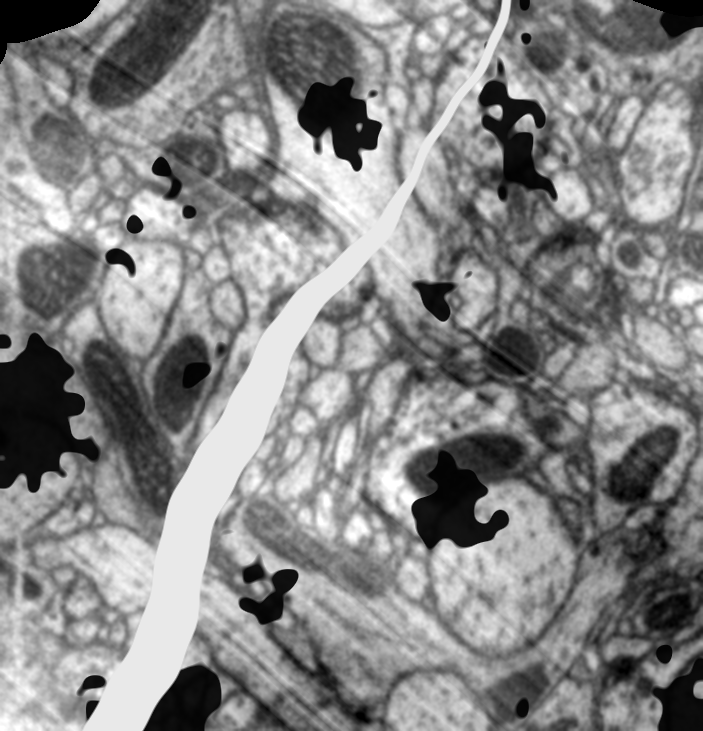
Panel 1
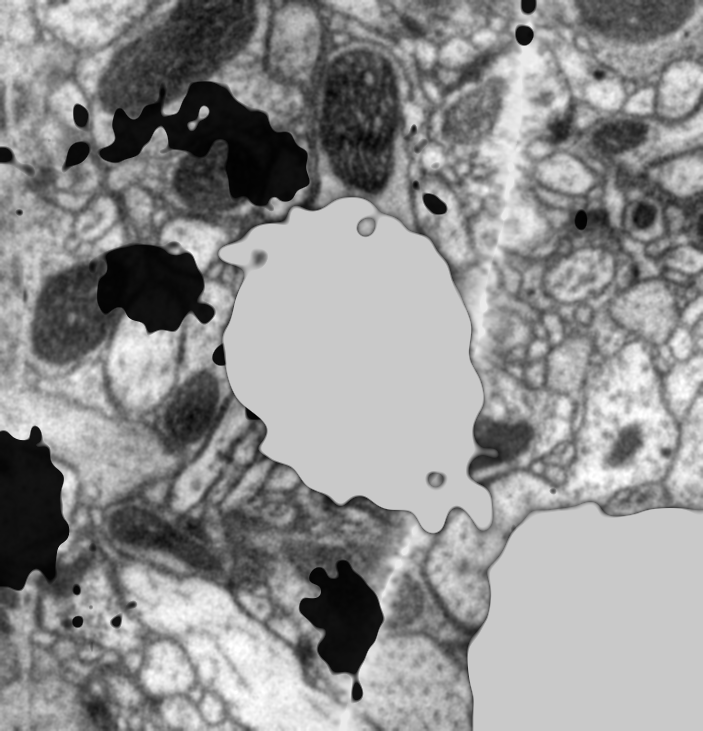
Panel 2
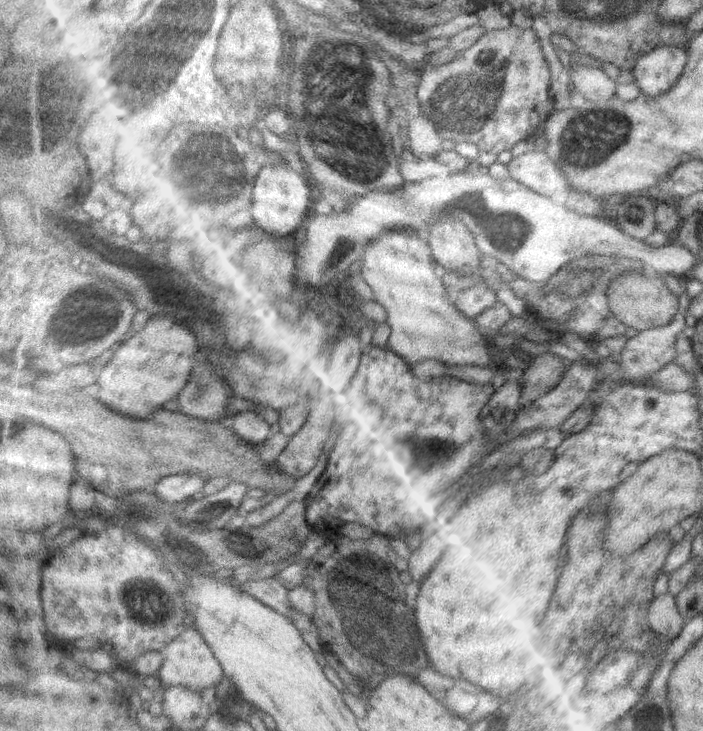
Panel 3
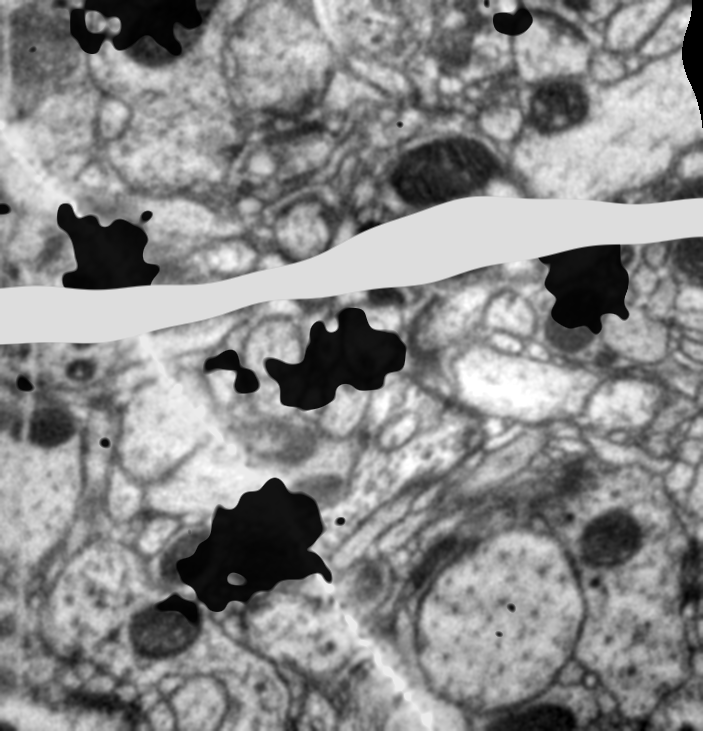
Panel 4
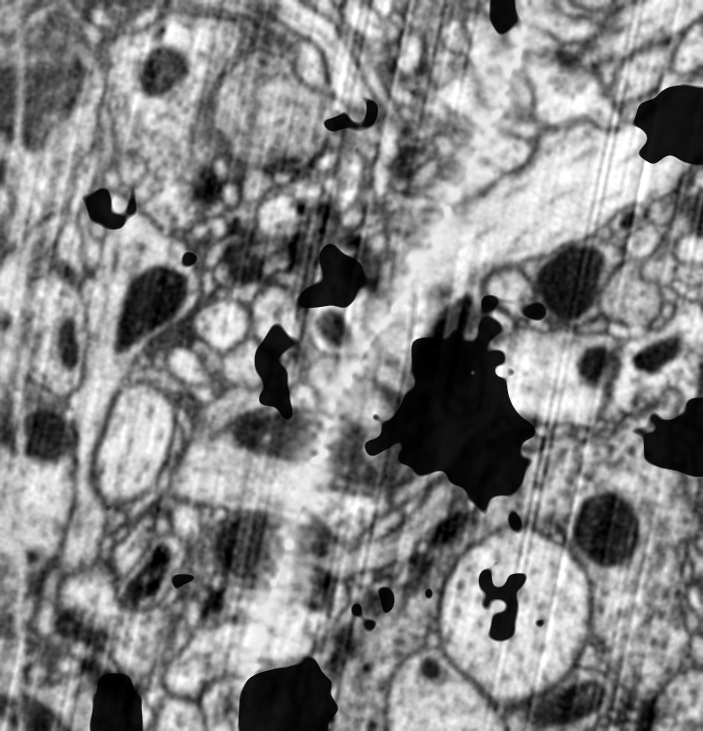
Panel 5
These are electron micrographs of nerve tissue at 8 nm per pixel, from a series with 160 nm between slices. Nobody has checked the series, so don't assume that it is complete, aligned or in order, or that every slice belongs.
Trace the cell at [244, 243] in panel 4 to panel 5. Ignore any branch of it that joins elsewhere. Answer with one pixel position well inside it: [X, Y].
[225, 323]

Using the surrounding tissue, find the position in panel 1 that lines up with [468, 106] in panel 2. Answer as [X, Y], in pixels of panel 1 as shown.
[450, 83]

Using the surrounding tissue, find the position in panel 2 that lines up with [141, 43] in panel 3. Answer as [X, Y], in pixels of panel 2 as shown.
[147, 49]

